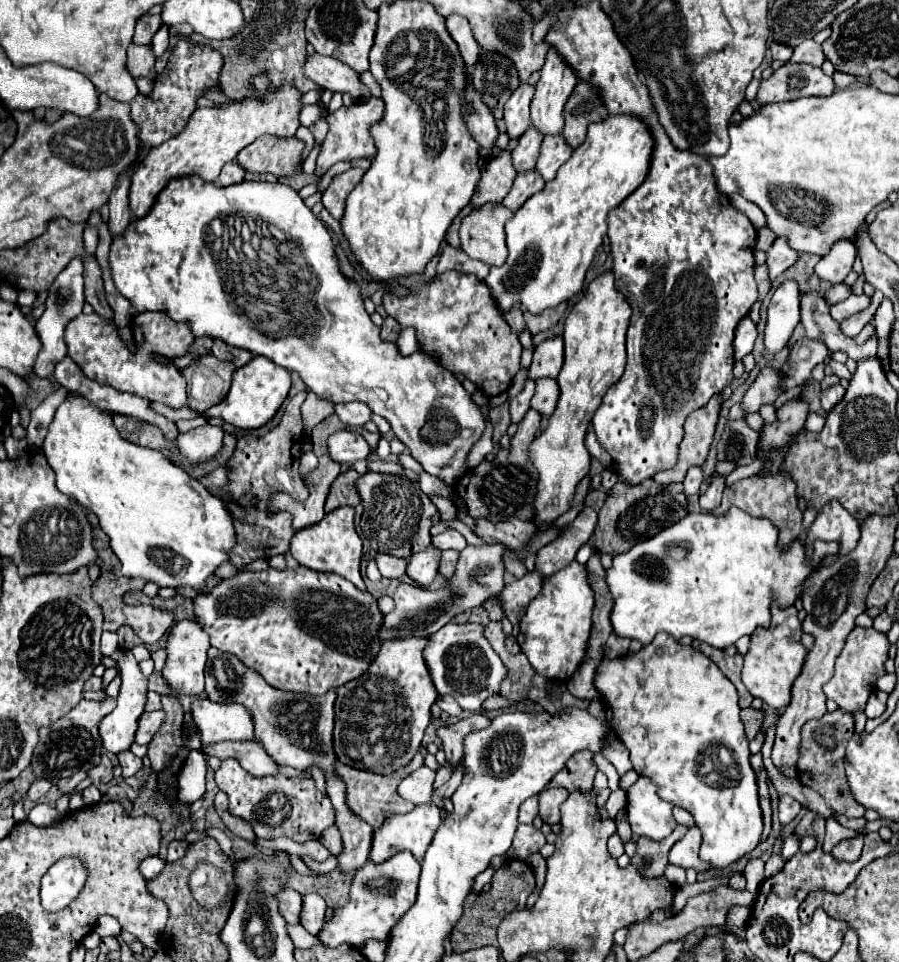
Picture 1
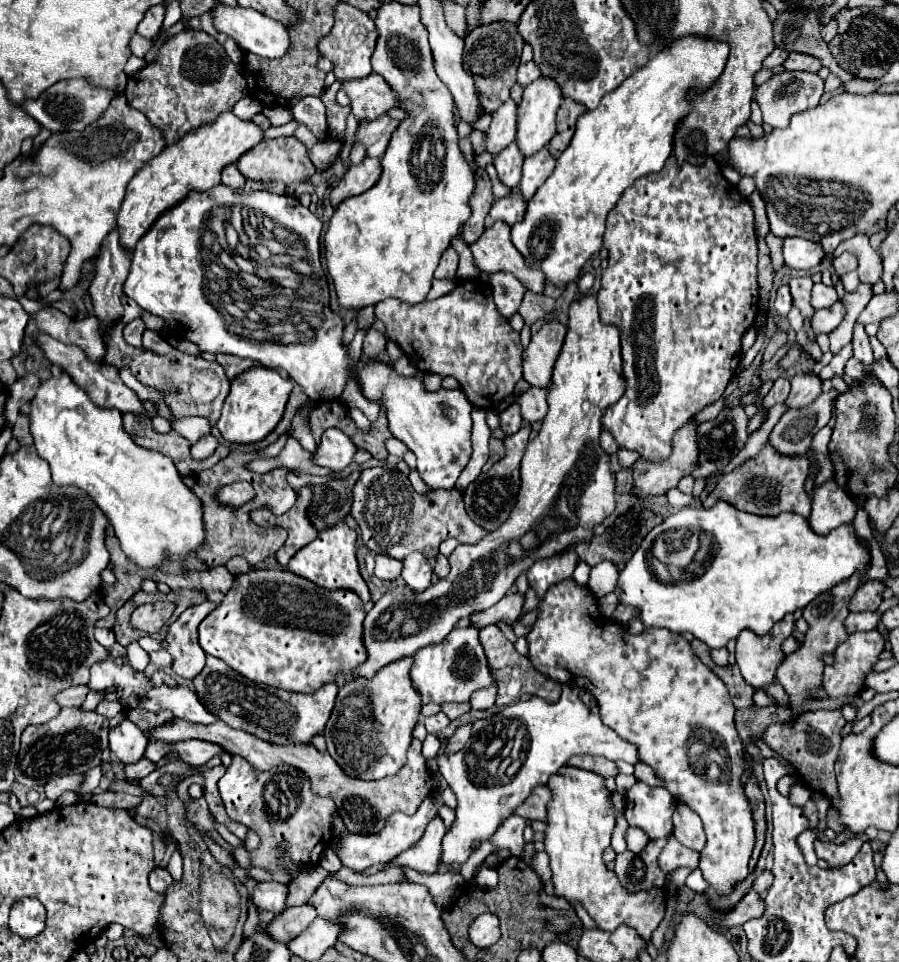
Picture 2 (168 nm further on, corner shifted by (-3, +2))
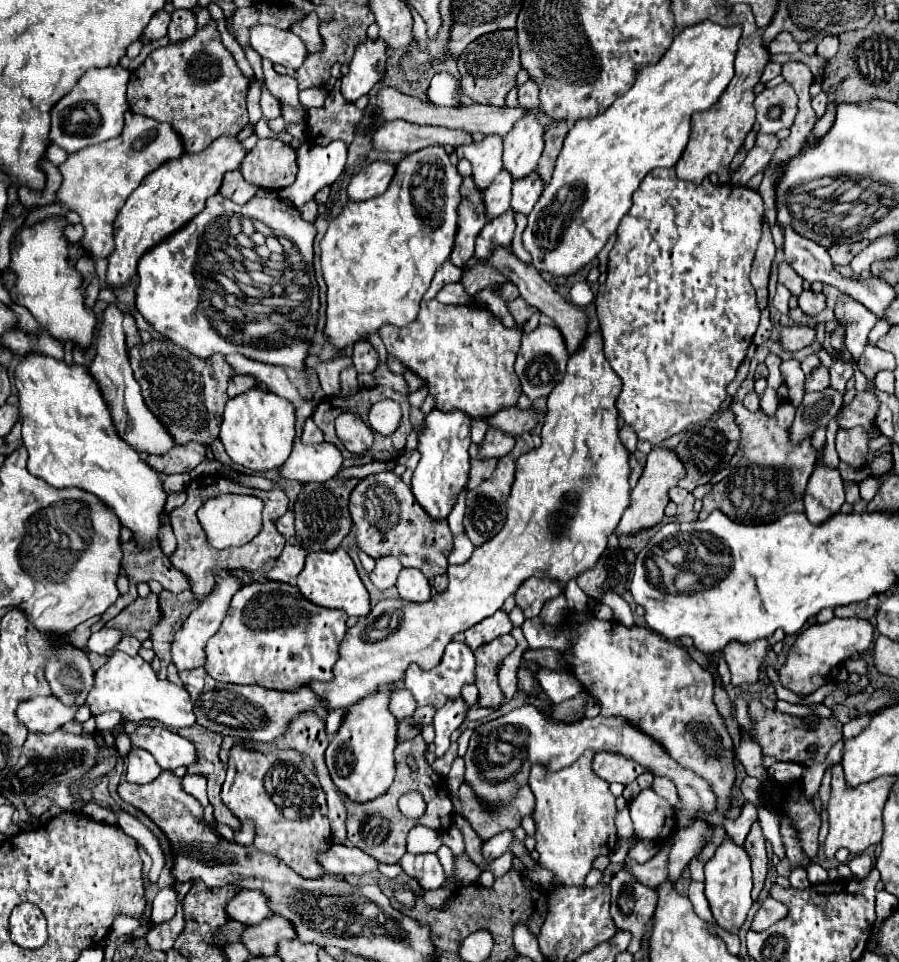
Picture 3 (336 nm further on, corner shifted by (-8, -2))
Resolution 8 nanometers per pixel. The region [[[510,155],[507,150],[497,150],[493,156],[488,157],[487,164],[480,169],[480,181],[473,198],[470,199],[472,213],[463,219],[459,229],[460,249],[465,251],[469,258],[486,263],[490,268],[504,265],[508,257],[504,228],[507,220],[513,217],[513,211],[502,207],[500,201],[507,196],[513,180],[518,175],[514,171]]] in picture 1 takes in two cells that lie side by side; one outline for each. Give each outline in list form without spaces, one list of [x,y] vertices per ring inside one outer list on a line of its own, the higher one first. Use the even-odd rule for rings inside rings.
[[[500,150],[487,159],[487,164],[480,169],[480,181],[473,198],[470,199],[472,210],[486,206],[486,203],[499,203],[509,193],[513,180],[517,177],[510,160],[511,153]]]
[[[486,203],[463,219],[459,229],[460,249],[466,255],[490,268],[506,263],[508,248],[505,223],[513,217],[513,211],[501,203]]]

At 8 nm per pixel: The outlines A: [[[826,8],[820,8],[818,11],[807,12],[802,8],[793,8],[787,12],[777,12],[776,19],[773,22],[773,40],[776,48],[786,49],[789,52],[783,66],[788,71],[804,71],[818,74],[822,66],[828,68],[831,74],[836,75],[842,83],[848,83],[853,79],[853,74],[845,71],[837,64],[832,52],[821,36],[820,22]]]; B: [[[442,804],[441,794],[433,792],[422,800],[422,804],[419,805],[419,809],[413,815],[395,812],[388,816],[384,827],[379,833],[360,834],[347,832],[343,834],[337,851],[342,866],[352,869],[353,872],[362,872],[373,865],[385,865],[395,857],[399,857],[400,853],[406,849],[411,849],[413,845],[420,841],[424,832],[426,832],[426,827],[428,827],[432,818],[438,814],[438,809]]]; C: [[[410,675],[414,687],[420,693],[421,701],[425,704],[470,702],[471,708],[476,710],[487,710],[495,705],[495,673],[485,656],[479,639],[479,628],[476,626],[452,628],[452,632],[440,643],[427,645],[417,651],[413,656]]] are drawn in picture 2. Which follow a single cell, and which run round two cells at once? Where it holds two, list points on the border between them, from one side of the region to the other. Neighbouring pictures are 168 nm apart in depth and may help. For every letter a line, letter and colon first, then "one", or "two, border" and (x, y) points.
A: two, border (789, 52), (806, 52), (809, 55), (813, 55), (823, 65)
B: one
C: two, border (493, 687), (491, 685), (476, 690), (470, 696), (470, 701)

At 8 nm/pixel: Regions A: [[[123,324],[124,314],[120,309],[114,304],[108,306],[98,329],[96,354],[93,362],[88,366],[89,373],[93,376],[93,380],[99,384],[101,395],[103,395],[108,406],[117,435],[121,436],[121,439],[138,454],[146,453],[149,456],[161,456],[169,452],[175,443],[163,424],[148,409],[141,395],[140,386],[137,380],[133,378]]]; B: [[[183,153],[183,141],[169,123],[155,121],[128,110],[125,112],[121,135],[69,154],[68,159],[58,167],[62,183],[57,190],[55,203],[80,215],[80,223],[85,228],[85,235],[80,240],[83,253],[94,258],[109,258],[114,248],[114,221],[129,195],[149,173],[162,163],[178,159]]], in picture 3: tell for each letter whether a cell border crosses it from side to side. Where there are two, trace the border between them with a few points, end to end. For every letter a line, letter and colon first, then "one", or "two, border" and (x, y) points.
A: one
B: one

